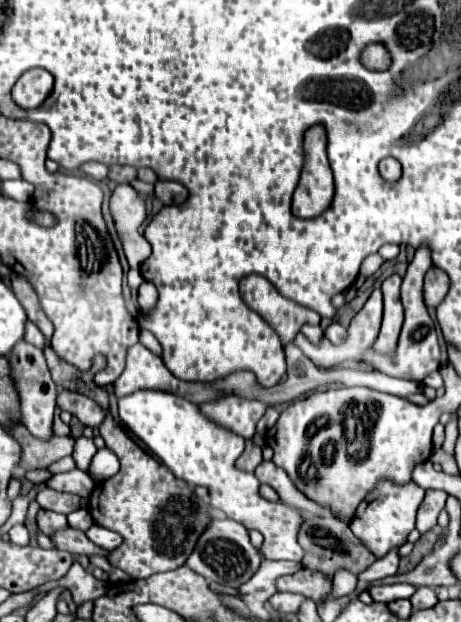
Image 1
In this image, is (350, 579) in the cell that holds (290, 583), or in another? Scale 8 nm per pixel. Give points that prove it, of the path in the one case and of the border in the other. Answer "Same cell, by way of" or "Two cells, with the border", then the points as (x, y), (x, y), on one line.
Two cells, with the border (319, 603), (322, 599), (330, 595), (330, 592), (332, 591), (332, 578)

